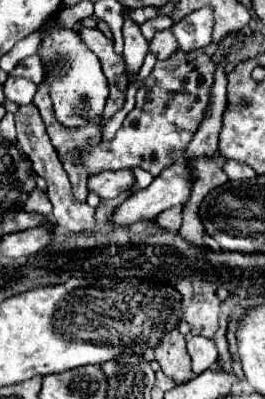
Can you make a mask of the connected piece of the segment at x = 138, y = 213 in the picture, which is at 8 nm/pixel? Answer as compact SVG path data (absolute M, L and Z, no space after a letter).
M177 162L175 166L169 166L167 170L163 170L163 174L153 178L153 182L147 188L133 192L121 206L117 206L115 212L111 214L111 224L115 228L127 228L127 226L141 222L141 220L153 220L159 212L173 208L177 204L183 204L185 198L189 198L191 182L193 182L193 174L187 168L187 162Z

